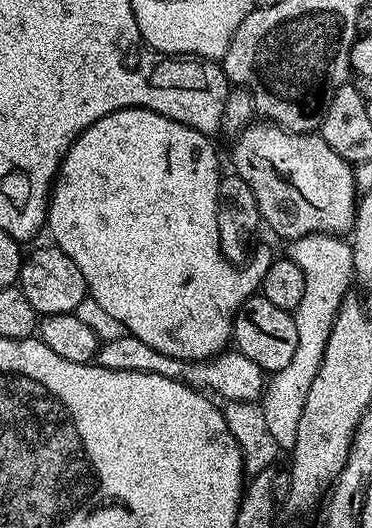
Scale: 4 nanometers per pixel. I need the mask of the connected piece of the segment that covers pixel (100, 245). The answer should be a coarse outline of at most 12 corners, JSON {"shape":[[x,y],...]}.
{"shape":[[120,109],[71,143],[52,244],[128,336],[226,352],[264,268],[219,239],[206,134]]}

